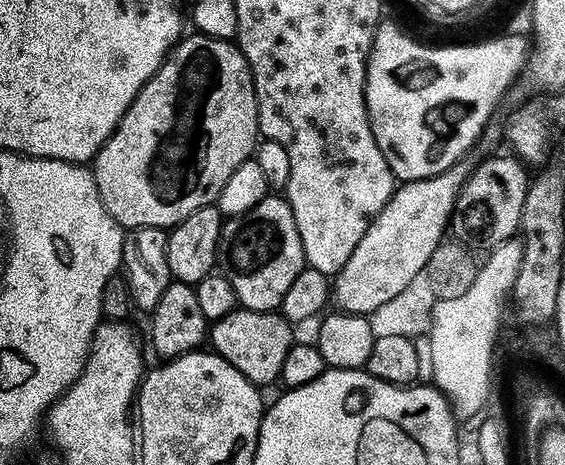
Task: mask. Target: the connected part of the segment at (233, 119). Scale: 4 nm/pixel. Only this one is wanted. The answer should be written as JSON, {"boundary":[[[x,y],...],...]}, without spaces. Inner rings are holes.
{"boundary":[[[192,33],[192,36],[181,38],[176,46],[168,53],[168,58],[164,64],[157,69],[146,81],[146,85],[134,97],[130,109],[120,119],[120,123],[114,129],[114,133],[109,139],[100,146],[100,152],[96,158],[91,160],[90,170],[94,181],[98,185],[98,193],[114,221],[119,223],[125,229],[135,229],[138,227],[163,227],[171,229],[178,226],[190,213],[194,213],[203,207],[211,207],[219,200],[222,189],[226,181],[234,172],[246,162],[253,158],[254,152],[258,146],[258,136],[260,135],[260,126],[258,125],[258,101],[256,100],[256,86],[252,80],[252,70],[246,61],[246,57],[240,51],[235,42],[227,39],[215,39],[209,35]]]}

